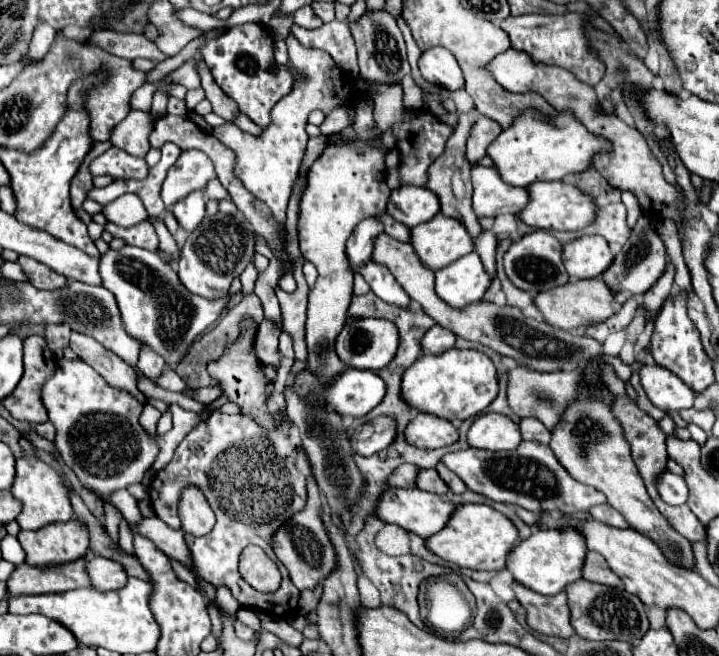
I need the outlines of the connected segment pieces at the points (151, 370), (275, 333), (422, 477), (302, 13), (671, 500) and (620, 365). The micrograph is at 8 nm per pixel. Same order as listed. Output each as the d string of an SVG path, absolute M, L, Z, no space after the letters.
M140 344L140 358L138 358L138 364L136 364L142 374L150 380L156 380L160 374L162 374L162 368L164 368L164 358L160 354L156 354L152 348L148 348L146 344Z
M264 318L256 336L256 352L260 360L268 366L274 366L274 370L280 368L280 352L278 352L280 334L282 334L282 328L278 326L278 322Z
M434 468L430 470L422 470L422 474L418 474L418 488L420 490L426 490L426 492L432 492L432 494L446 494L448 492L448 486L446 482L436 474Z
M302 6L294 12L294 22L302 28L318 28L322 26L322 20L314 14L314 10L310 6Z
M666 472L660 476L658 482L658 492L666 504L680 506L688 502L688 486L682 476L676 476L672 472Z
M606 356L606 362L610 362L612 366L614 366L614 370L616 370L616 374L622 378L622 380L628 380L630 378L630 374L632 374L632 370L634 370L634 366L626 366L620 358L612 358L612 356Z

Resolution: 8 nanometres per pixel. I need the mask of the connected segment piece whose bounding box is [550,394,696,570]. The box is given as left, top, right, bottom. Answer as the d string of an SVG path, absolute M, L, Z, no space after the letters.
M582 394L582 398L578 398L578 402L570 406L570 410L566 410L556 430L552 430L550 448L554 450L558 462L562 462L562 466L566 466L566 470L578 482L594 486L598 492L602 492L608 498L608 504L616 508L626 518L626 522L630 522L630 528L652 538L666 560L686 570L696 568L692 542L682 538L682 534L678 534L654 506L652 498L646 492L642 476L632 462L630 448L622 438L622 428L618 426L618 420L610 412L610 408L602 402L602 398L590 398L590 394Z

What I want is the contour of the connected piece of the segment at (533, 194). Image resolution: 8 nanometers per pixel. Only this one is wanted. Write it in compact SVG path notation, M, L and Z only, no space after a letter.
M534 182L526 190L530 194L530 202L518 214L518 218L532 228L540 228L540 230L582 230L584 226L588 226L594 220L596 206L594 206L592 198L588 194L580 192L572 184L566 184L566 182Z

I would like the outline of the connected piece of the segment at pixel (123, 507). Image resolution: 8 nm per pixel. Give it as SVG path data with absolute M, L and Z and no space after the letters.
M118 490L118 494L112 494L108 496L106 500L110 500L122 514L124 518L130 522L130 524L136 524L138 520L142 520L142 514L138 510L138 502L126 492L126 490Z

